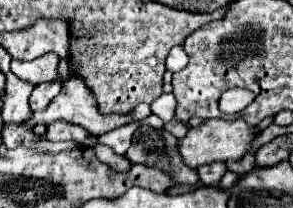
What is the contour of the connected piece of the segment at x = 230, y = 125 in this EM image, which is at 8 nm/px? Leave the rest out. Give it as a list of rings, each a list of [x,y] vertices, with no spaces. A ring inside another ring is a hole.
[[[207,119],[207,121],[203,121],[203,125],[191,127],[187,131],[187,135],[177,141],[177,149],[179,149],[179,155],[185,161],[185,165],[197,169],[197,167],[201,167],[205,163],[213,163],[213,161],[225,163],[229,159],[233,159],[233,161],[241,159],[249,151],[249,145],[253,139],[255,139],[253,127],[247,125],[243,119],[235,119],[235,121]]]

